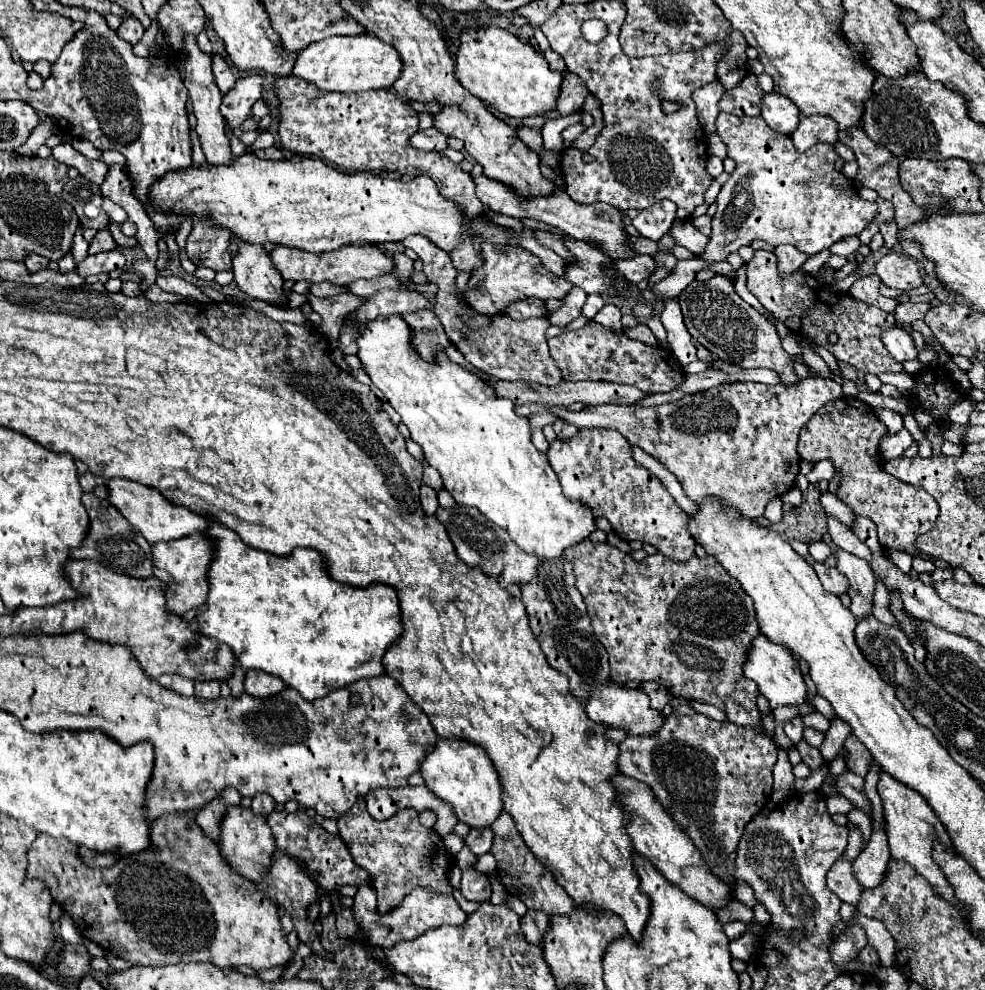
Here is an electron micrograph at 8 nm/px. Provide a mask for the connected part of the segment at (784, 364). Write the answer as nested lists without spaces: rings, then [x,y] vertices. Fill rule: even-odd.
[[[718,275],[706,283],[694,281],[680,293],[678,303],[682,307],[686,329],[694,337],[694,341],[698,345],[704,345],[708,351],[712,351],[722,361],[734,363],[738,367],[768,367],[778,373],[782,385],[794,385],[798,381],[792,359],[804,362],[802,356],[790,357],[782,349],[776,327],[770,321],[766,321],[744,299],[740,299],[730,279]]]

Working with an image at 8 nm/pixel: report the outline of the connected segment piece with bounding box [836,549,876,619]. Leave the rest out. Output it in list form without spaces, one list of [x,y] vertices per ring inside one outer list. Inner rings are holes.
[[[838,549],[836,567],[848,577],[848,597],[852,599],[850,611],[856,619],[866,619],[872,615],[872,595],[876,587],[876,579],[868,563],[852,553]]]

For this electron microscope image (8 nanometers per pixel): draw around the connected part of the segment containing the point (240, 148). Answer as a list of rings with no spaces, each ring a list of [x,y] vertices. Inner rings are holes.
[[[226,125],[226,133],[230,139],[231,151],[234,157],[239,157],[246,152],[247,147],[235,136],[233,131]]]

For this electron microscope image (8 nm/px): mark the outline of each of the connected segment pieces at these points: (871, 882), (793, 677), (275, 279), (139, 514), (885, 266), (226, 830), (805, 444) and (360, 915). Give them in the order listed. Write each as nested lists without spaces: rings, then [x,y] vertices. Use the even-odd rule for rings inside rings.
[[[878,791],[866,793],[872,807],[874,807],[874,821],[872,821],[872,837],[868,847],[860,853],[860,857],[854,861],[854,875],[860,879],[862,885],[866,887],[876,887],[886,871],[886,866],[891,858],[886,835],[882,831],[882,817],[884,817],[882,801]]]
[[[762,633],[752,639],[752,645],[748,647],[748,663],[744,665],[744,675],[758,683],[760,693],[766,695],[770,701],[770,707],[778,705],[790,705],[790,703],[804,703],[806,701],[806,683],[800,673],[798,661],[794,659],[790,649],[784,649],[784,645],[776,645],[774,641],[768,641]]]
[[[236,239],[238,255],[232,257],[232,273],[236,285],[266,303],[286,305],[286,297],[282,295],[282,279],[274,269],[268,251],[262,245],[248,245],[246,241]]]
[[[110,479],[106,483],[108,487],[108,495],[110,495],[110,503],[130,521],[132,527],[136,527],[142,537],[150,543],[158,543],[158,541],[172,541],[172,539],[180,539],[186,535],[194,535],[194,533],[202,533],[204,529],[208,529],[208,519],[202,515],[192,513],[188,507],[182,505],[174,505],[170,503],[162,493],[158,493],[158,489],[148,489],[146,485],[140,483],[132,483],[128,479]]]
[[[886,253],[876,263],[876,275],[892,289],[910,291],[922,285],[918,263],[906,253]]]
[[[240,805],[230,807],[226,817],[222,819],[222,833],[220,833],[220,851],[222,857],[230,863],[230,867],[248,877],[254,883],[260,883],[266,877],[266,871],[272,865],[272,855],[276,851],[276,841],[272,837],[272,831],[264,817],[256,817],[250,809],[244,809]]]
[[[840,397],[820,407],[818,413],[804,425],[798,441],[798,455],[802,461],[816,463],[830,459],[834,469],[840,471],[840,485],[836,497],[842,499],[856,515],[870,517],[878,527],[878,541],[882,547],[904,549],[914,557],[930,559],[914,547],[914,541],[920,533],[932,529],[938,517],[938,503],[924,489],[902,483],[884,471],[884,459],[878,451],[880,439],[886,435],[886,425],[876,417],[872,407],[866,403]]]
[[[362,885],[362,887],[358,887],[352,909],[356,915],[356,923],[364,929],[364,935],[368,937],[368,941],[372,945],[380,945],[384,949],[390,949],[400,941],[416,939],[422,933],[426,933],[428,929],[436,929],[440,925],[462,925],[468,917],[468,915],[464,915],[464,911],[460,909],[460,905],[456,903],[456,899],[452,895],[440,895],[440,893],[432,893],[428,889],[414,889],[402,901],[402,905],[398,909],[392,909],[390,913],[380,915],[376,911],[376,897],[372,897],[372,889],[368,885]]]

